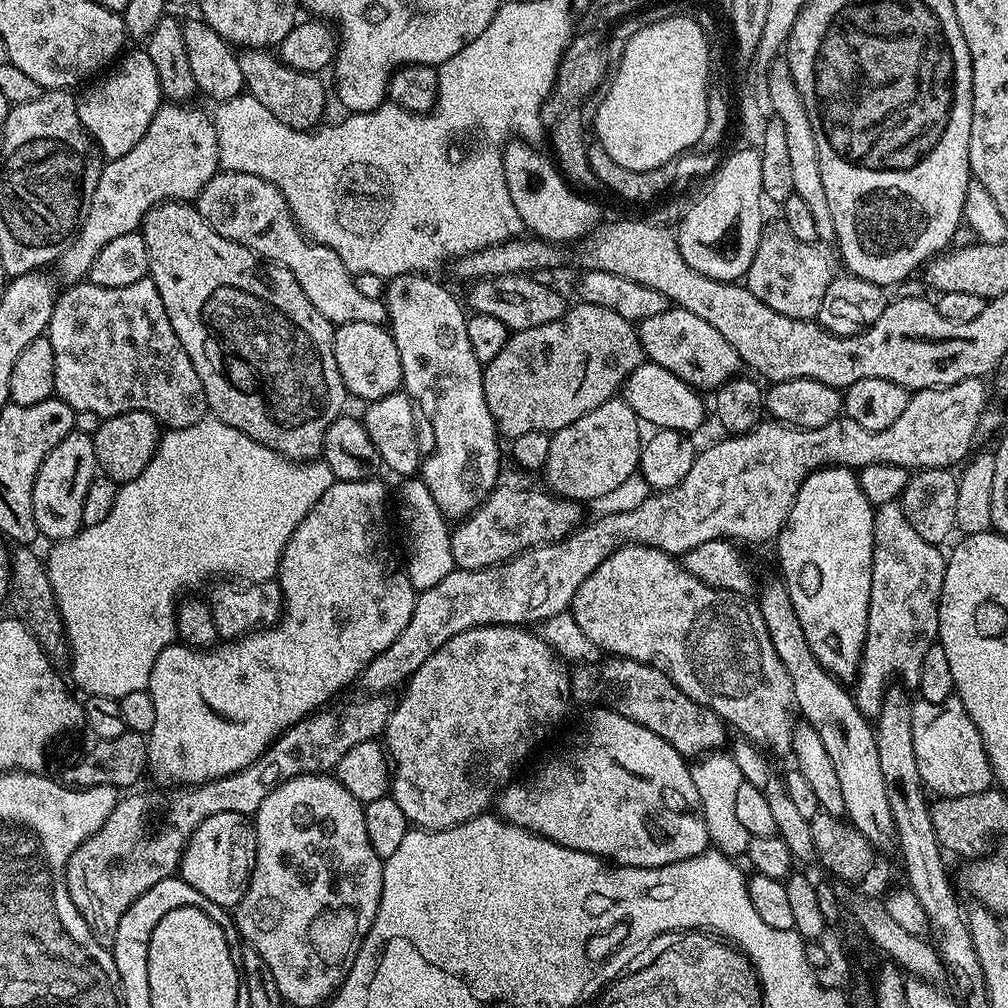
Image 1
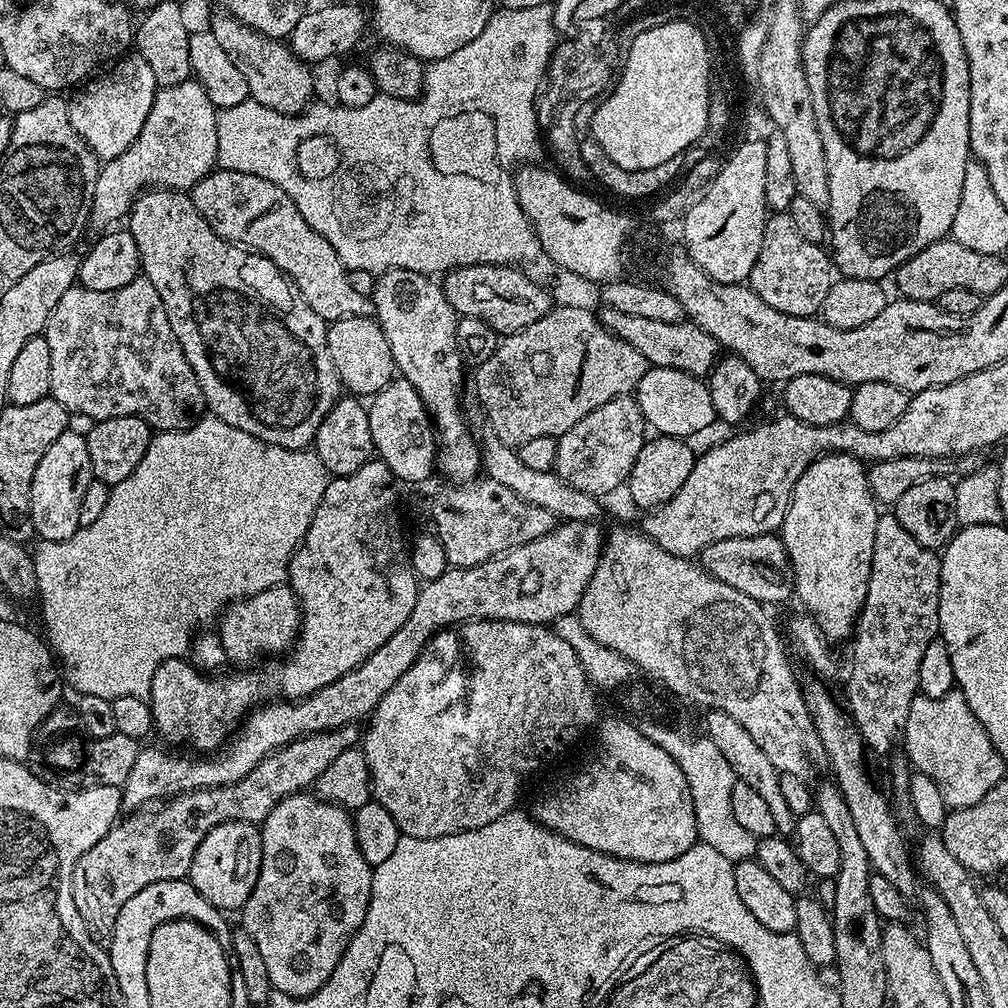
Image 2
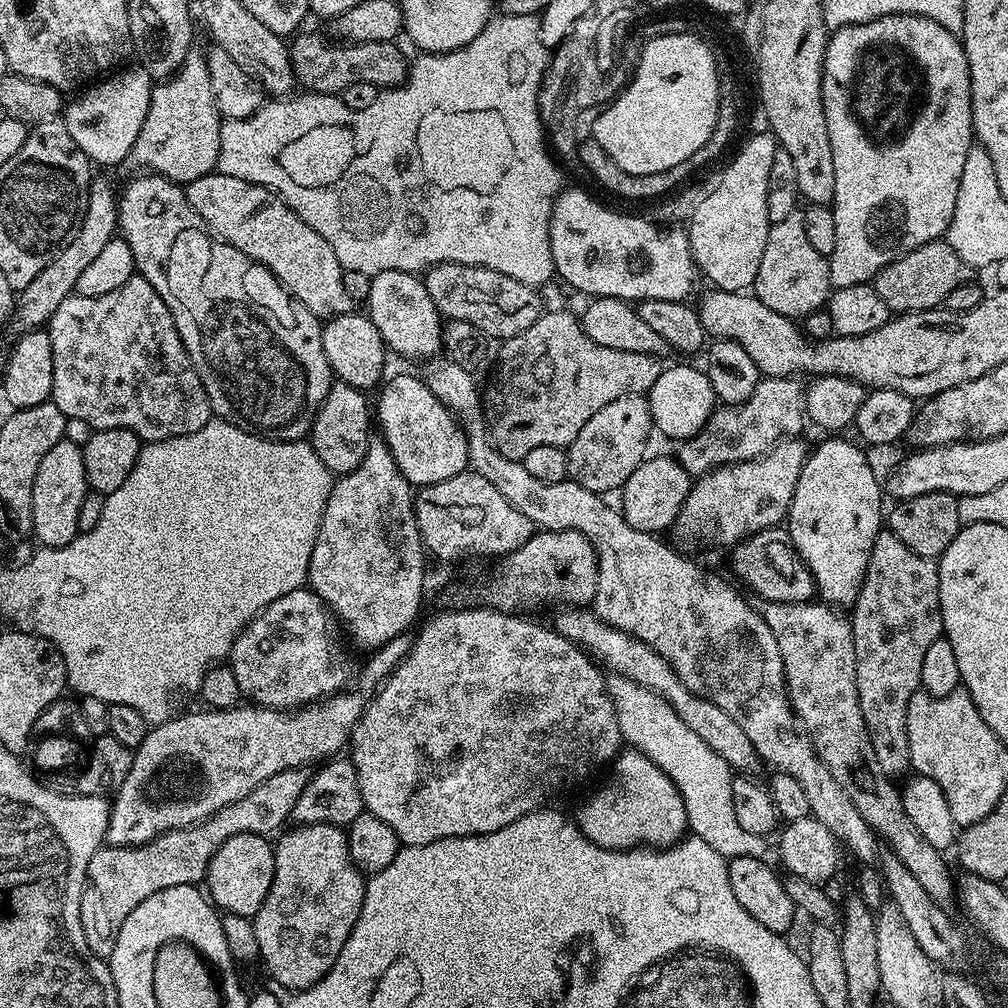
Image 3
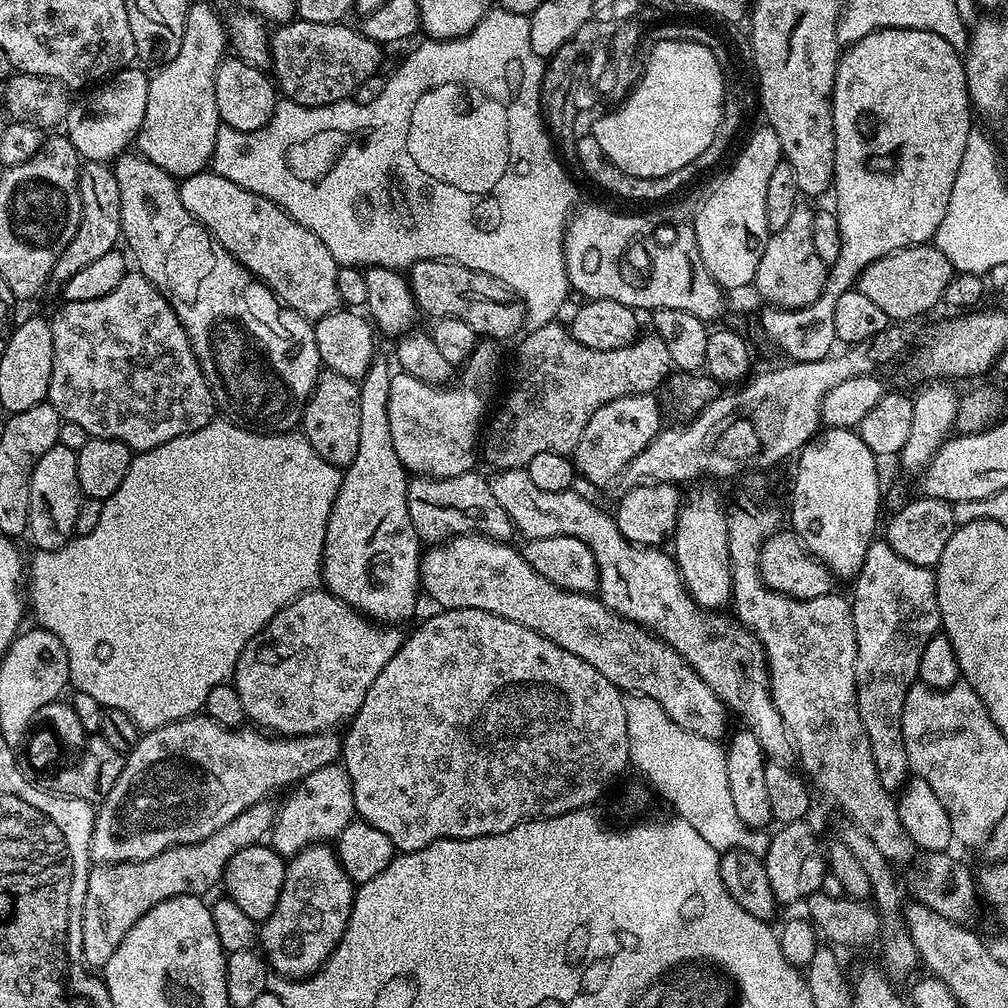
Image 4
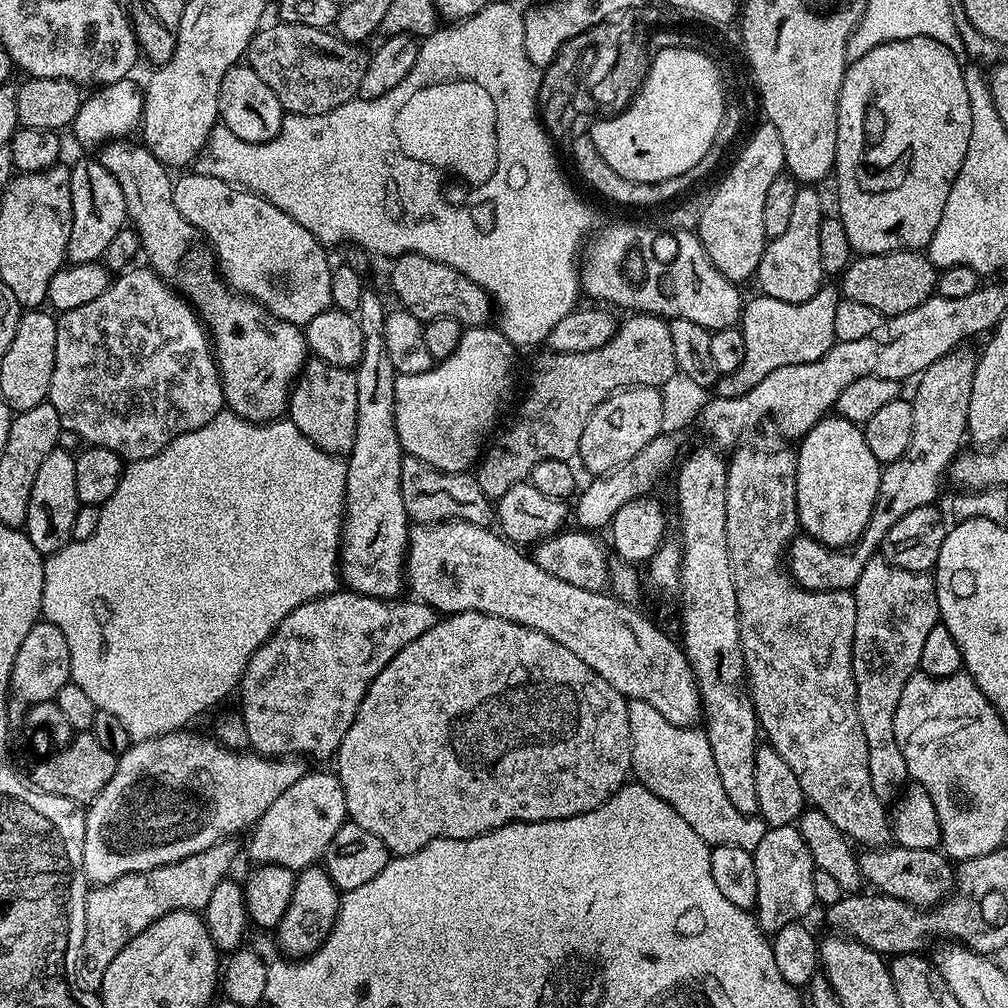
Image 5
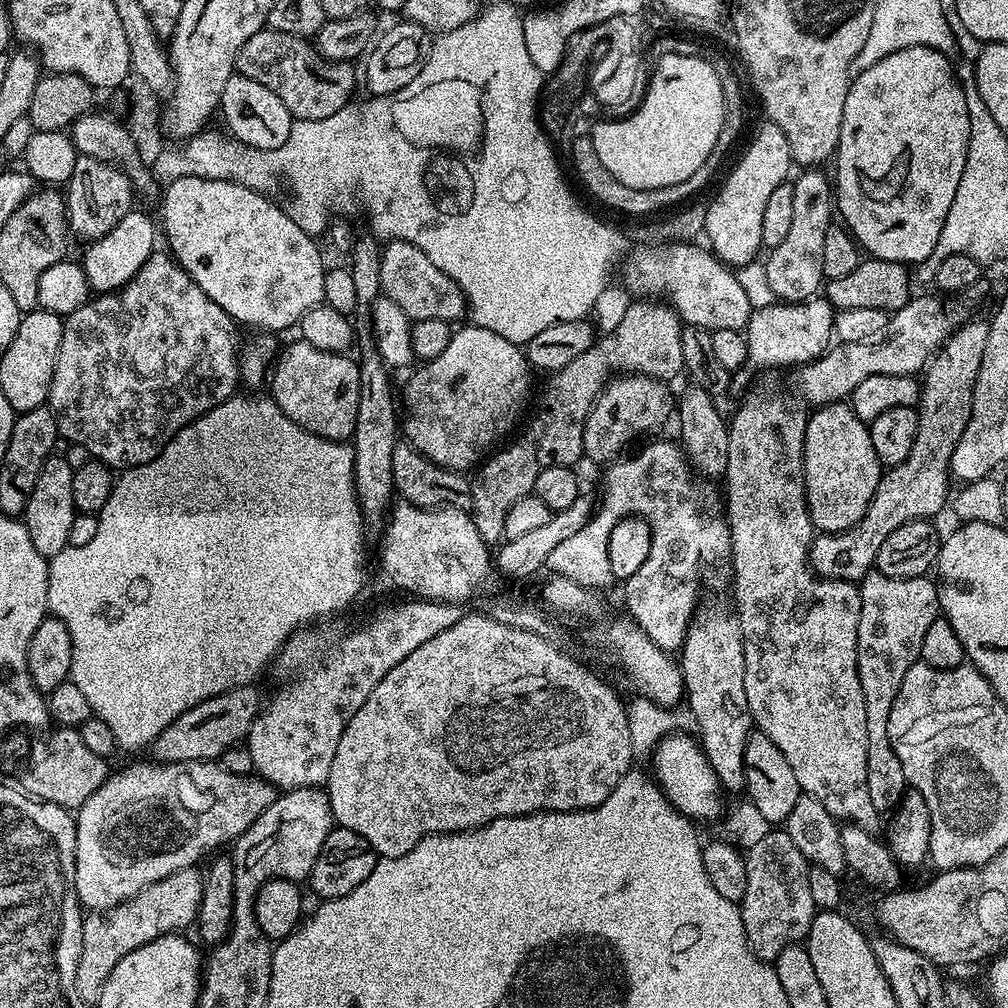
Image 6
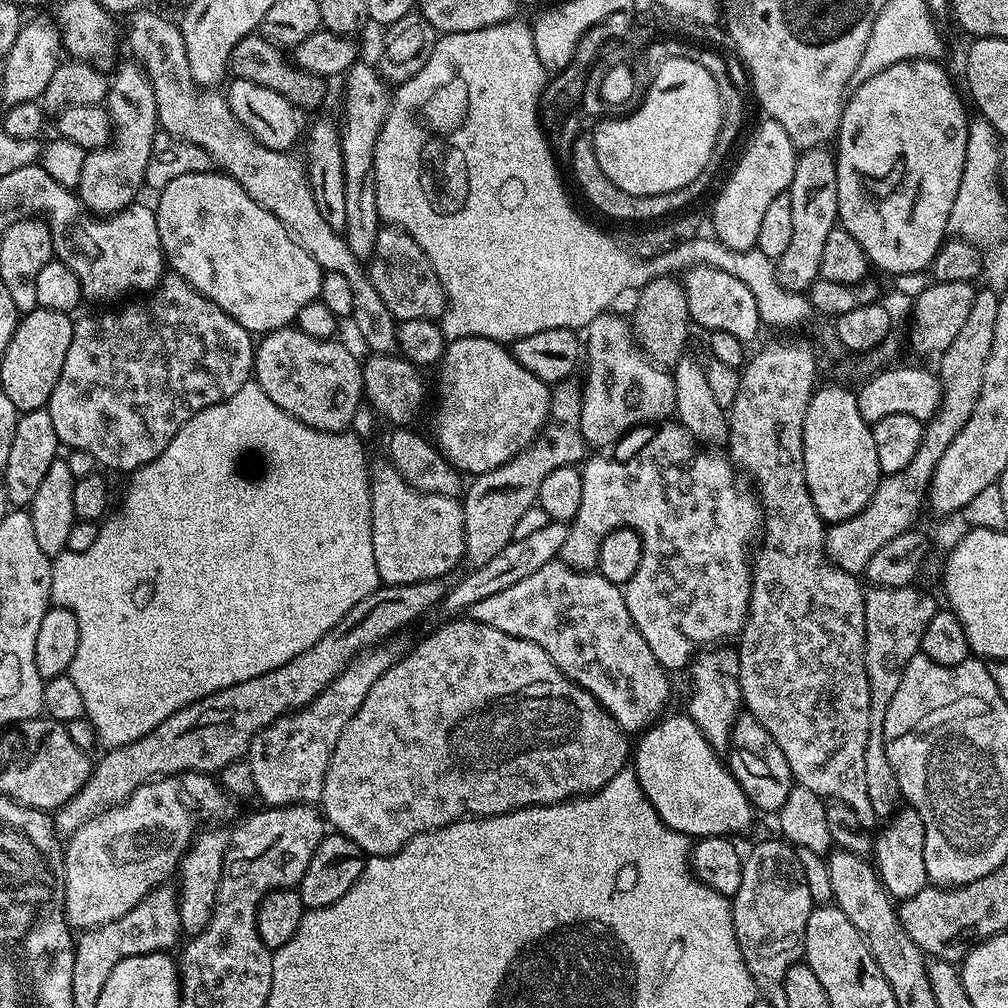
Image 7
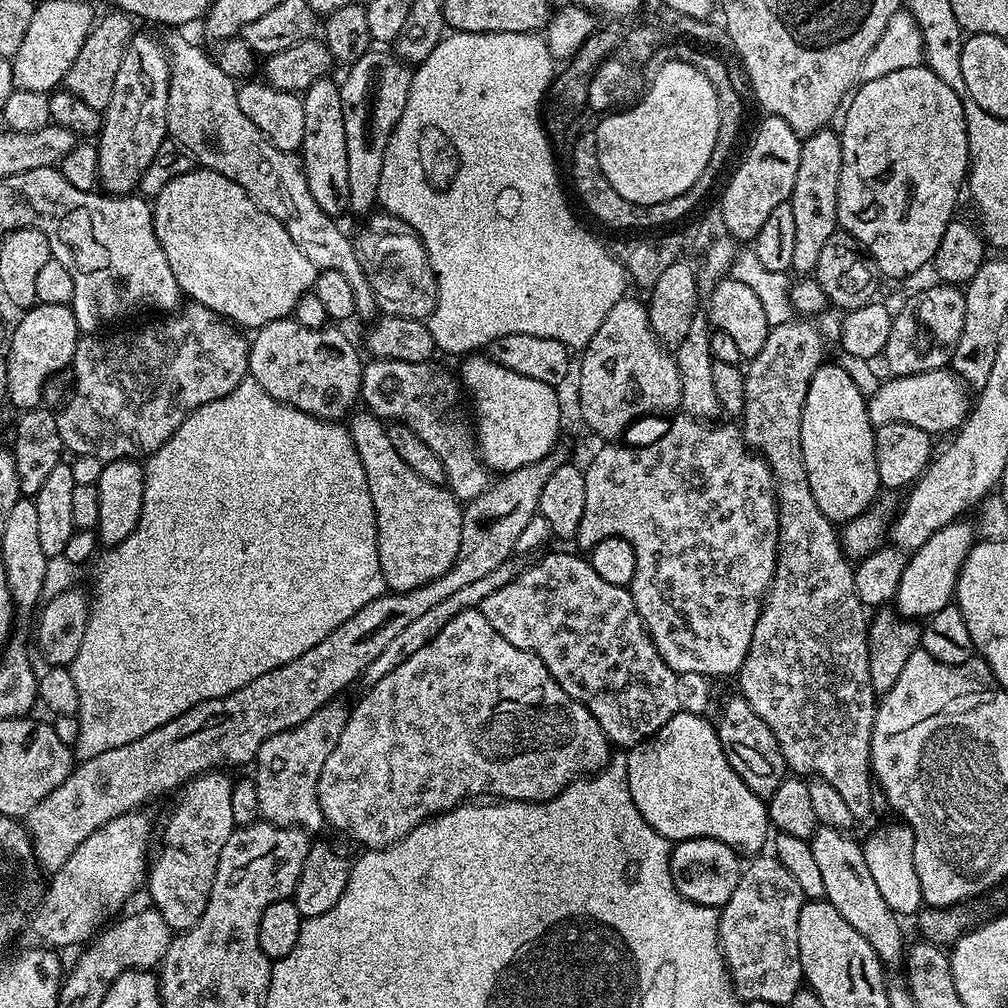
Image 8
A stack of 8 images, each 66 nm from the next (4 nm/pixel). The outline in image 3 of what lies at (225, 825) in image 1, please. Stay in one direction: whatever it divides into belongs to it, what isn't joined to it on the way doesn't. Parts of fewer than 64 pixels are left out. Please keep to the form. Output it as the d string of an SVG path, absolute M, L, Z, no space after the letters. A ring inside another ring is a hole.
M249 832L231 836L216 851L212 865L208 867L207 895L217 909L233 916L251 918L256 915L262 906L262 902L266 902L266 898L270 894L270 886L274 882L275 861L276 849L269 837L250 834Z

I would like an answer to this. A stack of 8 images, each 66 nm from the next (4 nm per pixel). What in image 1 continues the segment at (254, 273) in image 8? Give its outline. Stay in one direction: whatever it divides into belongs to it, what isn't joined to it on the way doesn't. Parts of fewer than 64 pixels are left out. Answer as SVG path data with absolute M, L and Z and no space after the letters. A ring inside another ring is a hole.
M216 172L196 195L197 210L222 238L238 242L256 253L261 260L290 270L302 286L302 294L314 302L314 310L333 324L366 322L383 325L388 318L388 307L383 300L366 298L358 291L354 273L326 246L310 242L296 225L294 214L284 195L266 178L241 172Z

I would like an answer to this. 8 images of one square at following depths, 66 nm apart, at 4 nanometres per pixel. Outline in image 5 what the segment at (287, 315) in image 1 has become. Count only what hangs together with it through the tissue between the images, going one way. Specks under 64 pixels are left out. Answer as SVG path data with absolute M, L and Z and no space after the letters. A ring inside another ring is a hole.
M132 138L110 140L99 149L100 164L122 186L122 198L126 198L126 210L131 227L139 236L139 247L143 255L148 255L147 263L163 280L167 280L193 308L196 309L209 337L212 351L216 358L216 369L220 371L222 394L227 411L241 416L252 424L266 424L281 419L288 410L288 398L292 395L292 386L297 376L304 371L309 359L308 344L304 341L304 333L299 327L266 311L256 300L249 300L239 292L233 292L224 283L218 265L213 257L212 249L202 242L202 237L182 214L178 214L178 206L174 206L172 193L173 177L161 160L154 158L150 149L136 144Z

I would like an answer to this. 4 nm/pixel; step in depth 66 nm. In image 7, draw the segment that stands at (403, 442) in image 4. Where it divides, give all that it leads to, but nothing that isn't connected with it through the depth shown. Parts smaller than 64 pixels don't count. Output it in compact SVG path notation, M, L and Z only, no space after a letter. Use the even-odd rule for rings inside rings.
M467 336L453 340L444 349L440 371L440 401L436 404L436 437L434 443L445 458L461 474L489 472L526 450L547 424L552 401L549 385L543 384L526 366L513 358L511 351L501 341Z

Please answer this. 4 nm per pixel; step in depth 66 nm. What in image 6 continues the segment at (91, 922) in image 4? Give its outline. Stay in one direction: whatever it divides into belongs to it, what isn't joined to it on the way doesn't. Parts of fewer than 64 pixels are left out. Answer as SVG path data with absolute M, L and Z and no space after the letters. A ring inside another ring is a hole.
M193 866L178 870L146 886L121 904L107 910L92 910L85 915L82 954L74 970L74 990L78 990L78 998L82 998L82 1002L90 1006L97 1004L102 986L106 986L106 978L110 978L110 970L114 970L130 950L138 950L138 946L146 946L146 942L154 942L154 938L165 936L167 932L179 933L195 921L204 889L204 877L198 869Z

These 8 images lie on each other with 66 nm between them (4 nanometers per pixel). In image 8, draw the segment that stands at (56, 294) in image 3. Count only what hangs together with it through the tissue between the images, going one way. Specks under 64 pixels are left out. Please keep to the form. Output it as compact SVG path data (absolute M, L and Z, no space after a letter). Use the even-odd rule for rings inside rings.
M137 31L122 54L122 62L118 65L118 74L114 78L114 94L110 94L110 102L102 110L102 123L96 144L100 175L98 184L107 195L126 196L135 193L140 187L142 174L146 174L146 166L154 162L154 154L158 154L162 142L169 139L166 118L169 80L170 64L163 43L159 39L155 40L148 32Z

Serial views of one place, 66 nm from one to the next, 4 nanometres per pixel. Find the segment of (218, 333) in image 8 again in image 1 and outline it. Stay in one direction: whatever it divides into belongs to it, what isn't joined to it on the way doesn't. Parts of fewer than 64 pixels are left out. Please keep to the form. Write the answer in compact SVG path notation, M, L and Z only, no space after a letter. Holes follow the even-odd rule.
M150 278L117 288L87 282L65 287L52 307L46 335L50 346L54 346L55 395L76 413L89 412L107 418L127 412L145 412L168 430L194 426L209 415L202 378L198 378L190 354L186 354L178 334L174 334L158 286L154 286Z

